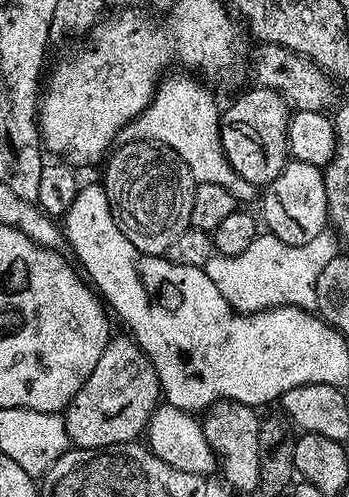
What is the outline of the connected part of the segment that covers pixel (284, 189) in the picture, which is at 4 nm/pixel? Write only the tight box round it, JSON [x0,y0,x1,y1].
[261,161,330,245]

